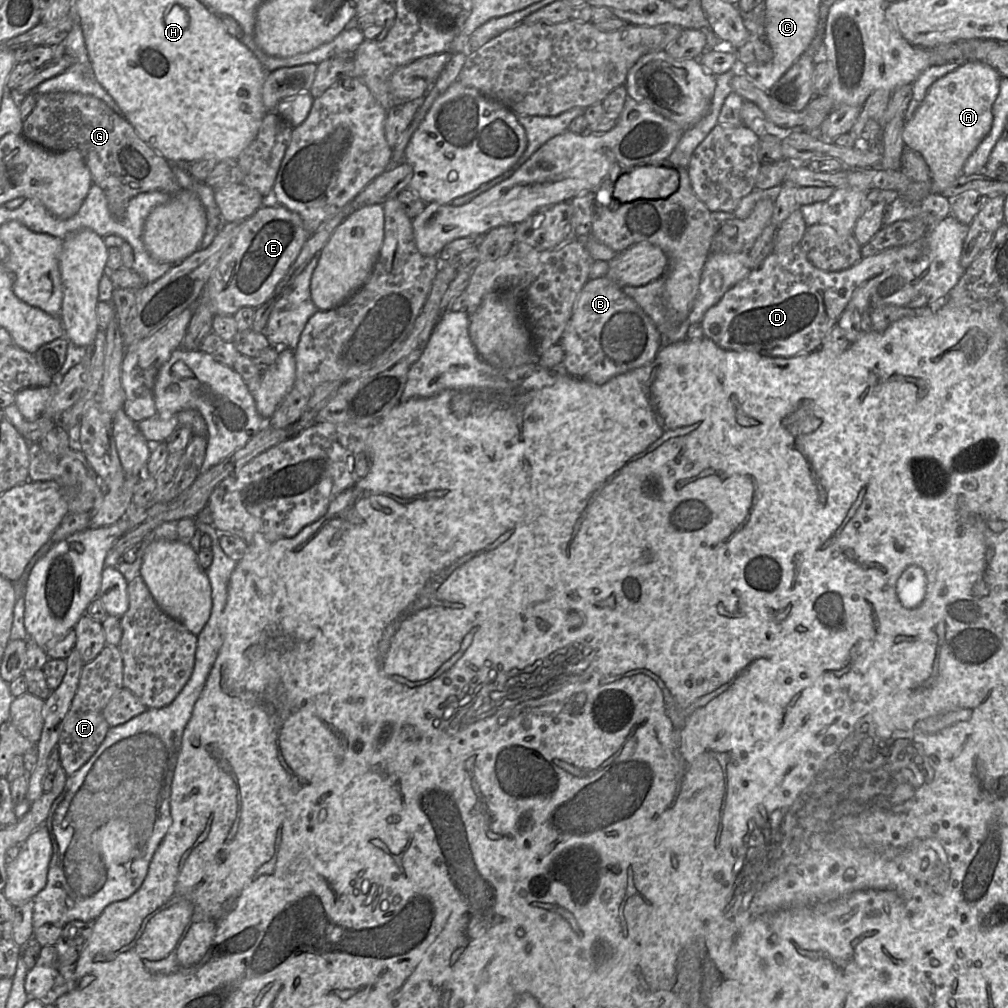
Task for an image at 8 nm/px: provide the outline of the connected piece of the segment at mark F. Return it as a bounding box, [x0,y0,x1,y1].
[58,645,123,776]

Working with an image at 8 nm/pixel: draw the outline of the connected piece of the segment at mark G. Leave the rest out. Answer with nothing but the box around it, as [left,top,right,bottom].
[23,92,182,219]

